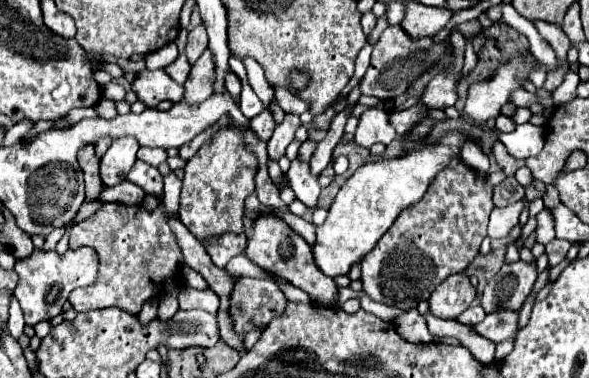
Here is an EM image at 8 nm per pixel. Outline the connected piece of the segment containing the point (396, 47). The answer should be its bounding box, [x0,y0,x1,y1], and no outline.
[361,26,449,100]

